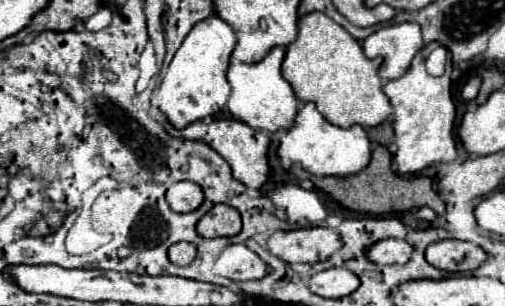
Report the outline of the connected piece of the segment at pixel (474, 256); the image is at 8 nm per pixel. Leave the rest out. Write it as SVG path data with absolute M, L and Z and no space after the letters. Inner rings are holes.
M444 239L444 241L428 245L426 249L426 261L450 273L472 271L486 259L488 255L478 245L458 241L458 239Z

